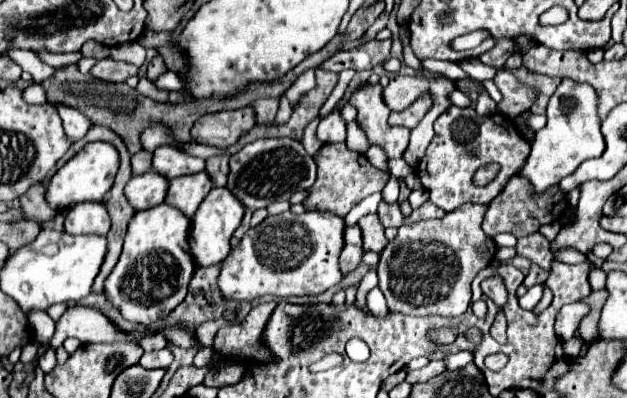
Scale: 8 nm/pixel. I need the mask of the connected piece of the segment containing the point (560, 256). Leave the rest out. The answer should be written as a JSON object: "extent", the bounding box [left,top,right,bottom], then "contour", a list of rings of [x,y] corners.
{"extent":[555,248,593,267],"contour":[[[573,248],[561,249],[561,251],[558,251],[555,254],[555,259],[569,264],[576,264],[578,263],[578,260],[586,260],[593,267],[586,254],[583,254]]]}

